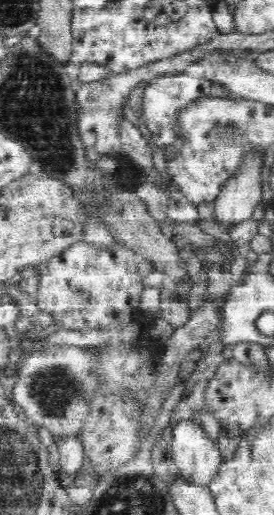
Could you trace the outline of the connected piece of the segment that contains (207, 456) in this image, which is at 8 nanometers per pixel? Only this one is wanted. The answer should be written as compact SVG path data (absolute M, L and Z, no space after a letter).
M193 422L176 423L169 446L180 479L207 488L219 472L222 458L216 443L207 438L203 428Z

